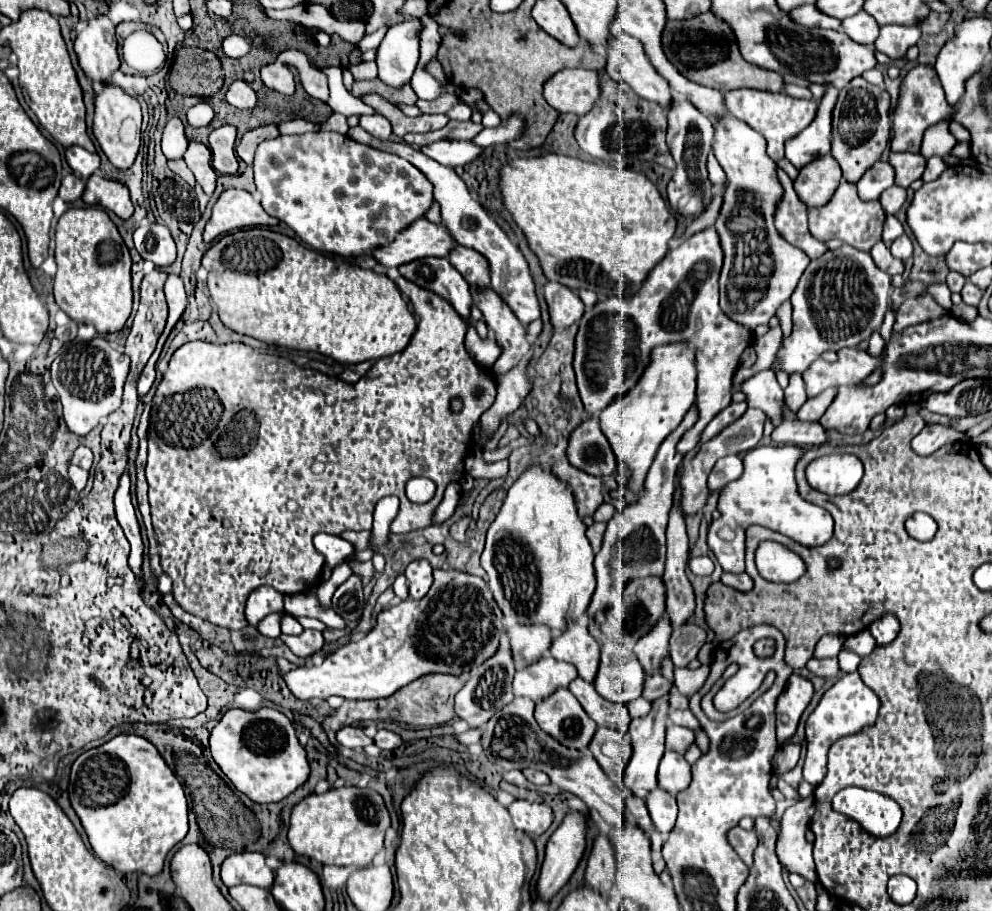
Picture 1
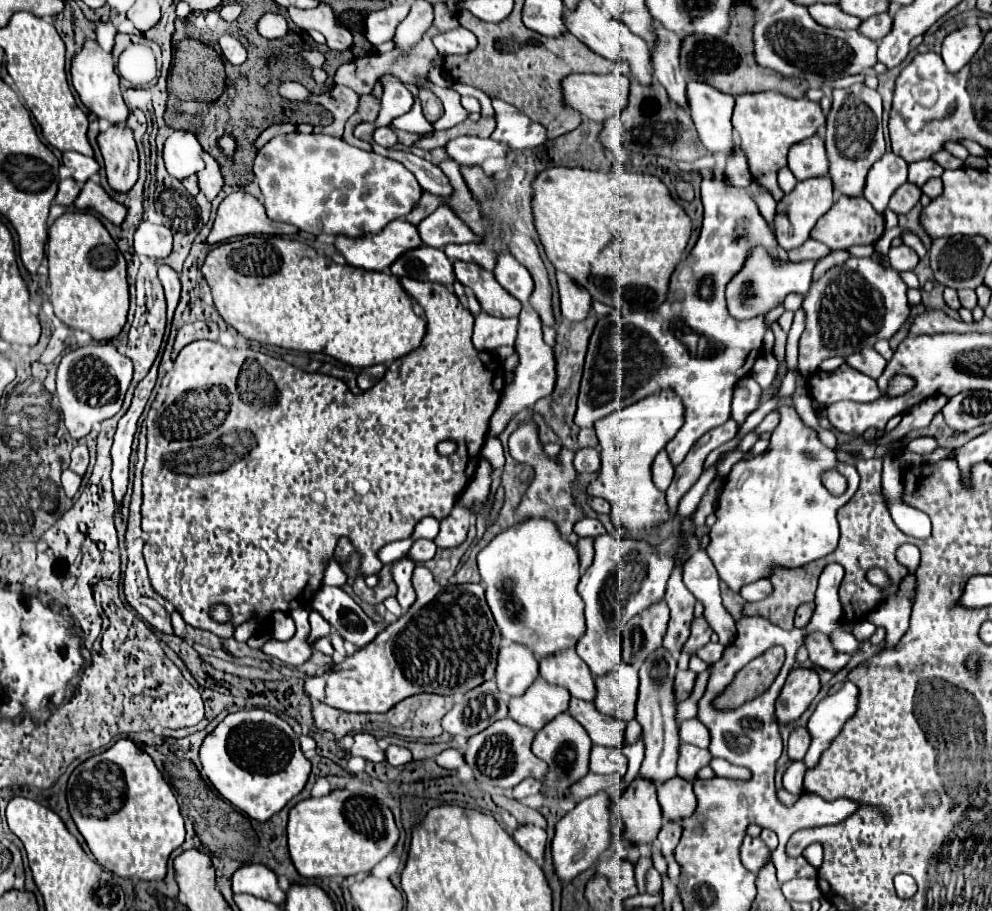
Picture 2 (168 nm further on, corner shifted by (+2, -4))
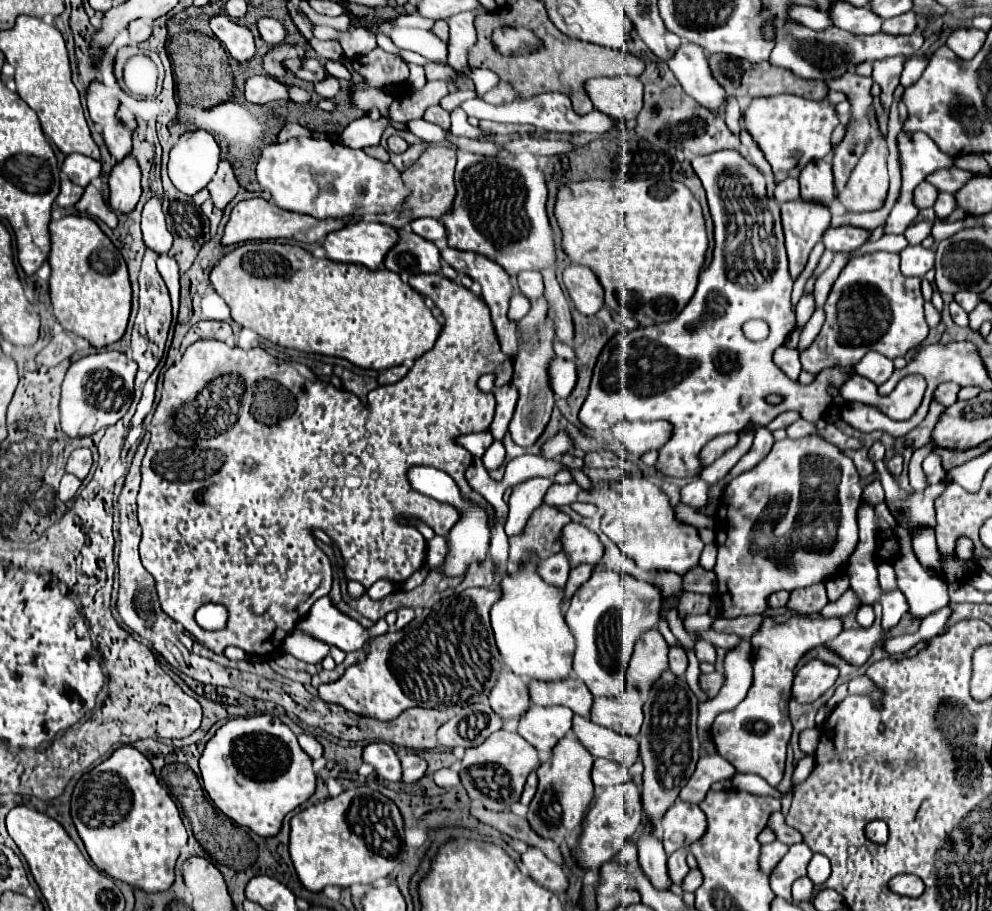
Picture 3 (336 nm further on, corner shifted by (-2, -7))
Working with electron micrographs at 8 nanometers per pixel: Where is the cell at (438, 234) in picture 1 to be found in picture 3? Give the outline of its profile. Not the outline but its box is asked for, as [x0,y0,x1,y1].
[323,222,399,270]

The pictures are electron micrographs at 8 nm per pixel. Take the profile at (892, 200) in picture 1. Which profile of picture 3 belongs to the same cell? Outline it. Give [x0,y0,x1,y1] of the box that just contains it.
[913,182,939,210]

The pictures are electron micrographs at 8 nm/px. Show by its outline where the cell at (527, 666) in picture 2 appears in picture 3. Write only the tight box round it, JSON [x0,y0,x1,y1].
[489,672,531,722]

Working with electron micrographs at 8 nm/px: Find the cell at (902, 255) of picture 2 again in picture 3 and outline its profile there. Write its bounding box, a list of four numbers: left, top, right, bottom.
[901,246,935,276]

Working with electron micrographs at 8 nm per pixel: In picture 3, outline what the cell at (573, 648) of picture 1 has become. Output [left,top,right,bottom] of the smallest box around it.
[527,678,591,718]

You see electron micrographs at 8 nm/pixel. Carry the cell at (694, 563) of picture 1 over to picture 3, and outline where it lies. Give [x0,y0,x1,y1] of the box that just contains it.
[683,566,715,592]

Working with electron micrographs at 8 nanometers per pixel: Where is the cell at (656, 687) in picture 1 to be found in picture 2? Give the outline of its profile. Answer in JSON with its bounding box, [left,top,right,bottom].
[673,671,697,701]

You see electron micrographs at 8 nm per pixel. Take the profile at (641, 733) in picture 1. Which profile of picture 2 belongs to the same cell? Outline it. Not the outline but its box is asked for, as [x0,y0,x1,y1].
[613,775,663,843]

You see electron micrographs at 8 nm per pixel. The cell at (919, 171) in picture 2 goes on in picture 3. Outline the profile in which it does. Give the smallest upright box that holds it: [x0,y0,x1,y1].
[927,168,975,194]

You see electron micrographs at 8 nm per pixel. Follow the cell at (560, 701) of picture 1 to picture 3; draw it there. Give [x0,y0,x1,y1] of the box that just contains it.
[525,738,593,844]

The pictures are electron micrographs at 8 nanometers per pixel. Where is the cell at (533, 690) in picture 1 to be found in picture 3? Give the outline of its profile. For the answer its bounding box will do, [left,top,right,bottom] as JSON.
[519,706,573,752]

